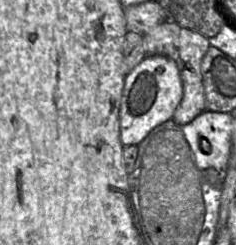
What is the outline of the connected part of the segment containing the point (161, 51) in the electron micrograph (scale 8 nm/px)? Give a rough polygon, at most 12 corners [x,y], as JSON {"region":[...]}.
{"region":[[167,19],[143,34],[147,55],[172,59],[183,83],[173,120],[205,111],[206,36]]}

